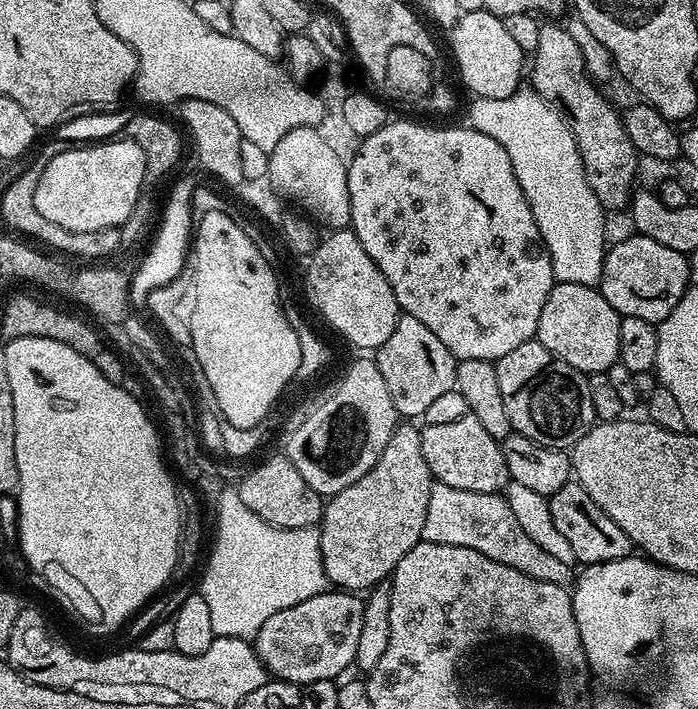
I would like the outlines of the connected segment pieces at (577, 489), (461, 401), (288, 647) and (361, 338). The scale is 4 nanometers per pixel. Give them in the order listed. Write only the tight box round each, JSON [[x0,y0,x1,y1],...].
[[547,482,633,565],[419,390,510,494],[254,590,364,686],[307,227,402,349]]

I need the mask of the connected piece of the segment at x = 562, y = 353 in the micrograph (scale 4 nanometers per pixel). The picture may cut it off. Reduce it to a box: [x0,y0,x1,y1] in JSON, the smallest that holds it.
[535,282,620,373]

